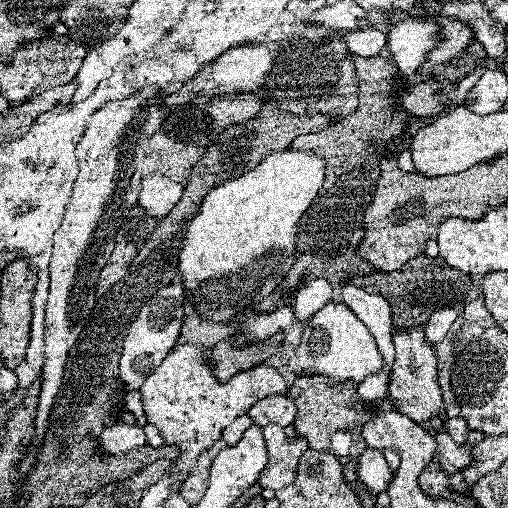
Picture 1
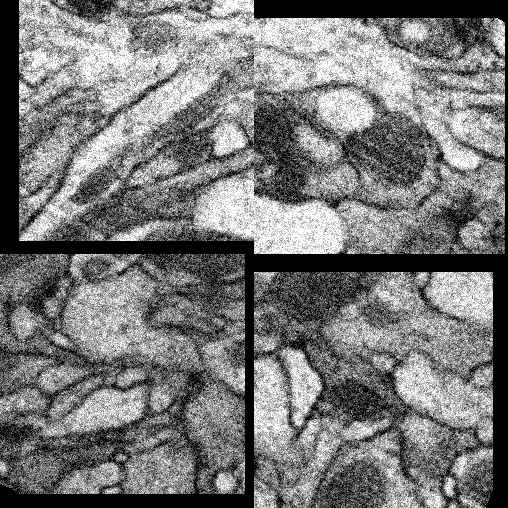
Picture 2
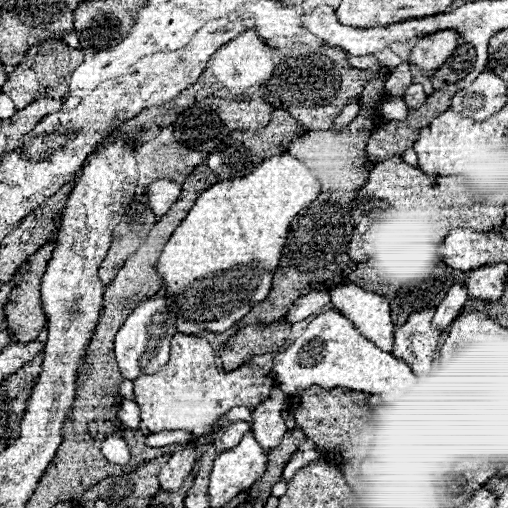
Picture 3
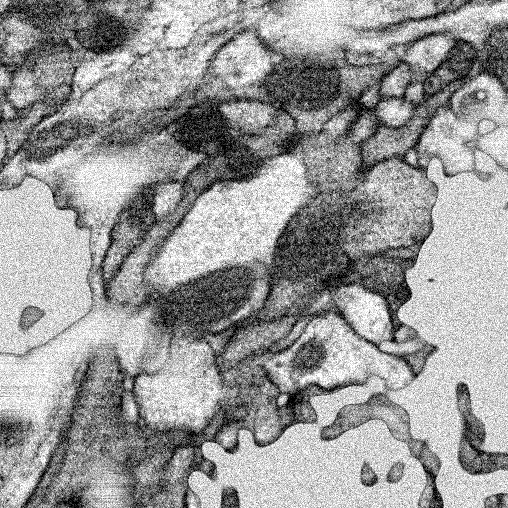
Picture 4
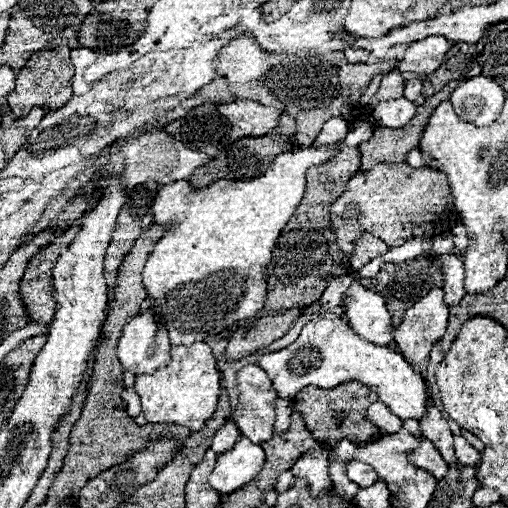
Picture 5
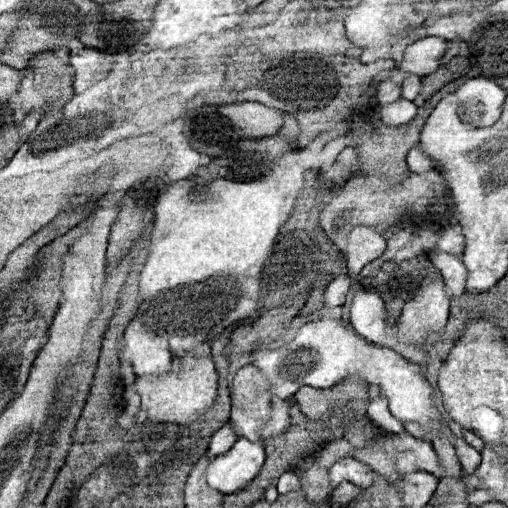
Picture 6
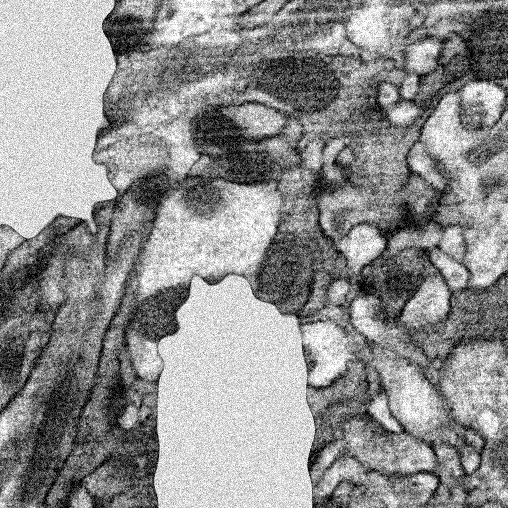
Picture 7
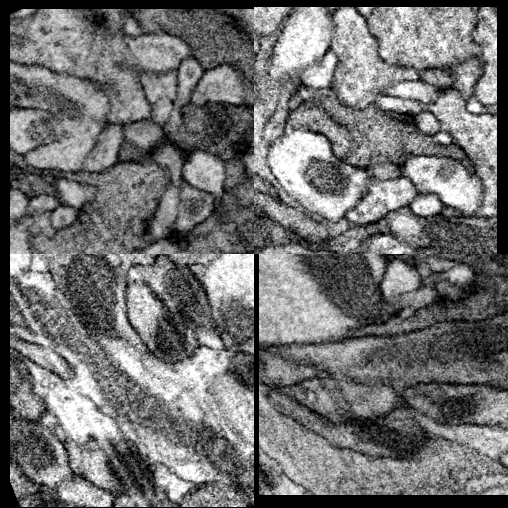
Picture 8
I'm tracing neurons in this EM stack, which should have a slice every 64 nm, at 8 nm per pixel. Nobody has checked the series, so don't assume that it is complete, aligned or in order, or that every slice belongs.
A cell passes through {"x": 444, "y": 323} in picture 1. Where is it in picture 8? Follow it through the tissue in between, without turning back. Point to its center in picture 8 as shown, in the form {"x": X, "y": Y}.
{"x": 189, "y": 71}

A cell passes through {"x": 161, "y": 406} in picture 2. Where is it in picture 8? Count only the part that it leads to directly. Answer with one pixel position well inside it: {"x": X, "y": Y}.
{"x": 381, "y": 198}

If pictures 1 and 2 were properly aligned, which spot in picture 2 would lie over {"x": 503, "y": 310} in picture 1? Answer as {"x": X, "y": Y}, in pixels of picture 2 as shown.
{"x": 414, "y": 456}

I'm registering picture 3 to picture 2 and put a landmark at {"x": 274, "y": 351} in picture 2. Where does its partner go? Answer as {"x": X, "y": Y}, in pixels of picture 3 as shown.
{"x": 328, "y": 301}

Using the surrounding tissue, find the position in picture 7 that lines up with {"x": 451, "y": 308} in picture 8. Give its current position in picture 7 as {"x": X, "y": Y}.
{"x": 105, "y": 394}

